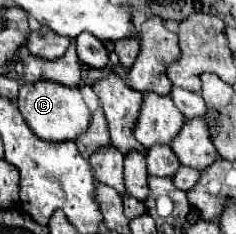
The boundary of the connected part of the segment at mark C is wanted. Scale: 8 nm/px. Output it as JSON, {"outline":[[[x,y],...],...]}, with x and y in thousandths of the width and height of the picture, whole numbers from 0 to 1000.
{"outline":[[[153,346],[153,355],[93,355],[85,406],[68,432],[102,517],[119,543],[186,603],[212,611],[263,611],[263,603],[322,603],[356,551],[381,534],[381,474],[347,423],[339,380],[322,372],[271,372],[254,355],[220,346]]]}

